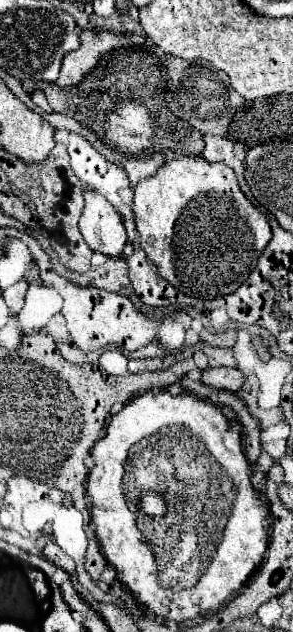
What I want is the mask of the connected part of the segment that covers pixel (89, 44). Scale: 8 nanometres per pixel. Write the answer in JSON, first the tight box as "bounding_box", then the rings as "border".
{"bounding_box":[57,30,121,88],"border":[[[83,30],[79,34],[79,50],[73,50],[65,54],[57,84],[67,88],[67,86],[77,86],[85,76],[95,76],[97,64],[109,56],[109,52],[117,52],[121,48],[121,34],[109,32],[109,30]]]}

